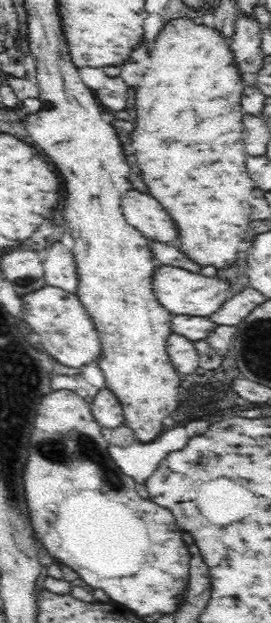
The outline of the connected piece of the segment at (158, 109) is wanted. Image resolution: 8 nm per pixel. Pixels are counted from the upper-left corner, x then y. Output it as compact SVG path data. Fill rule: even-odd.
M188 18L168 19L163 28L159 31L159 36L154 40L152 48L146 50L147 62L142 73L142 78L134 85L134 128L130 130L130 146L134 150L136 166L140 172L140 178L148 190L148 194L166 210L174 224L175 236L174 245L177 251L195 264L198 268L206 271L208 268L214 270L224 270L234 264L236 260L236 250L240 246L240 240L244 238L244 232L248 230L248 192L254 190L254 184L248 174L244 172L244 152L242 152L242 142L240 142L240 113L242 110L239 105L239 92L242 86L242 80L239 78L238 71L234 68L230 53L227 51L227 41L220 39L220 35L211 28L203 25L194 24Z

